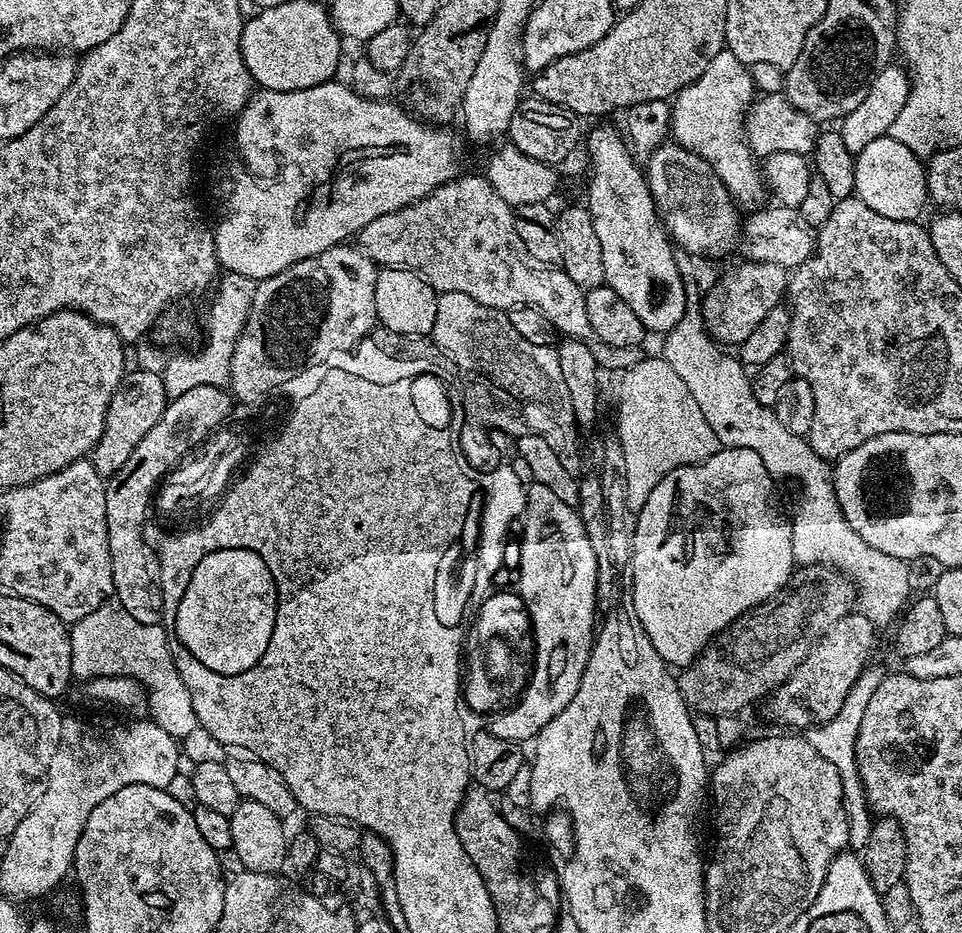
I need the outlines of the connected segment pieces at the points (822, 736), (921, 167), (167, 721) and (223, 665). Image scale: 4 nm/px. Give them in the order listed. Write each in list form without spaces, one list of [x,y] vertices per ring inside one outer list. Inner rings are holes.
[[[870,662],[865,665],[862,674],[855,680],[850,693],[846,696],[842,709],[828,723],[816,725],[805,731],[805,740],[810,742],[814,750],[822,755],[839,772],[839,778],[843,786],[844,809],[847,812],[848,845],[856,852],[863,851],[866,841],[870,838],[874,820],[871,808],[865,798],[864,788],[861,786],[860,775],[857,772],[856,742],[858,728],[862,724],[862,717],[870,704],[874,691],[878,690],[886,675],[886,669],[880,662]]]
[[[892,136],[874,138],[858,157],[858,195],[870,210],[886,218],[919,221],[924,203],[927,205],[930,200],[925,161]]]
[[[105,602],[94,610],[94,614],[86,614],[86,618],[77,620],[70,628],[70,650],[72,651],[72,674],[77,681],[87,682],[96,676],[129,676],[131,680],[144,688],[146,693],[146,708],[149,708],[151,719],[155,720],[166,734],[170,734],[178,742],[197,731],[196,715],[194,714],[194,702],[190,702],[190,694],[174,666],[174,658],[168,649],[168,634],[160,624],[143,625],[135,621],[116,602]]]
[[[214,550],[194,566],[194,575],[190,577],[186,595],[180,603],[176,629],[178,638],[182,638],[182,646],[186,646],[198,662],[218,674],[242,674],[242,670],[250,670],[250,666],[266,654],[274,630],[275,613],[276,583],[270,574],[270,566],[250,550]]]

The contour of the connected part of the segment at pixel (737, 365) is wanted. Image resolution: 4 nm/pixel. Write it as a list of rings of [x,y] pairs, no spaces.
[[[689,306],[677,324],[663,337],[662,358],[672,367],[674,374],[686,382],[686,390],[690,390],[694,402],[698,402],[702,418],[710,422],[710,430],[714,430],[723,447],[754,450],[758,458],[762,458],[773,480],[797,480],[800,483],[800,501],[796,504],[796,513],[790,516],[796,564],[826,564],[830,568],[840,569],[854,585],[858,610],[875,628],[884,630],[909,603],[907,563],[890,558],[890,554],[884,554],[882,550],[862,542],[862,538],[850,530],[836,501],[829,461],[822,459],[808,445],[805,437],[790,434],[790,430],[778,422],[775,411],[762,406],[762,402],[754,398],[749,373],[744,373],[745,365],[733,353],[733,357],[728,353],[731,351],[716,343],[705,328],[701,309]]]

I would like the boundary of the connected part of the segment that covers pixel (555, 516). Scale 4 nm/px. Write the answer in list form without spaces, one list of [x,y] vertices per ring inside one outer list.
[[[532,482],[527,485],[525,508],[522,515],[524,537],[520,540],[520,588],[518,595],[528,610],[532,620],[532,635],[536,644],[536,665],[532,668],[532,677],[527,677],[518,703],[491,717],[486,731],[498,738],[517,742],[531,741],[574,698],[578,686],[584,677],[586,662],[592,653],[594,637],[598,631],[598,605],[596,587],[598,586],[598,562],[594,546],[586,534],[579,511],[573,505],[562,502],[558,494],[546,490],[546,486]]]

